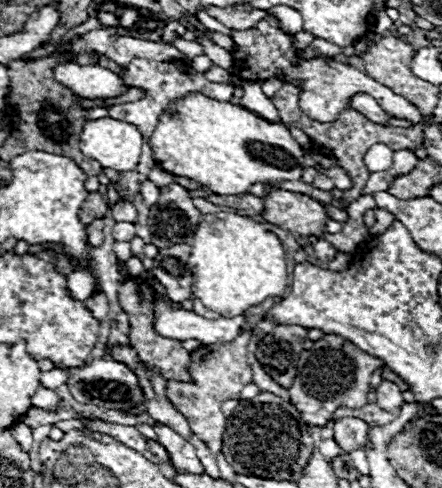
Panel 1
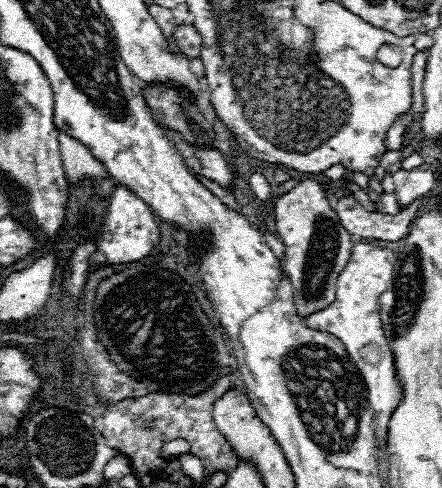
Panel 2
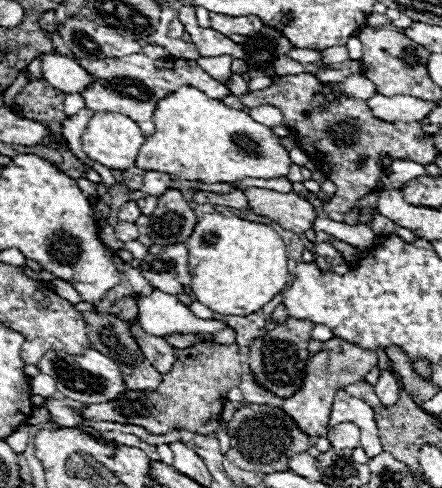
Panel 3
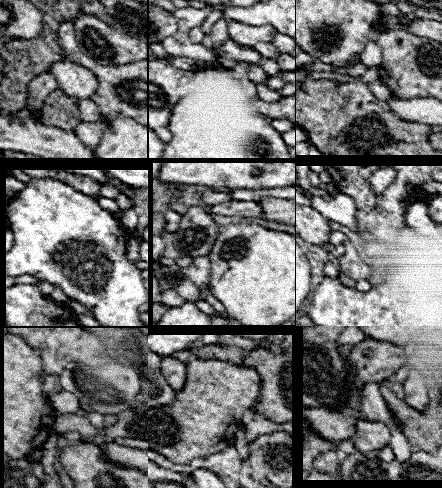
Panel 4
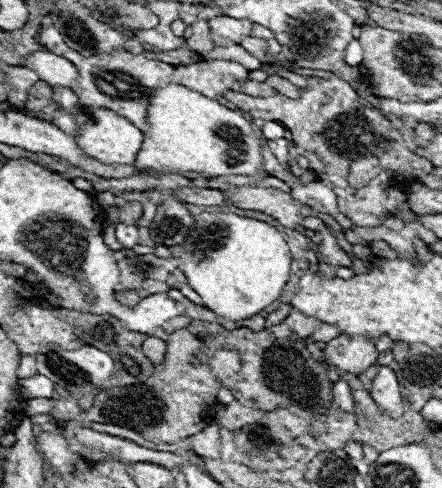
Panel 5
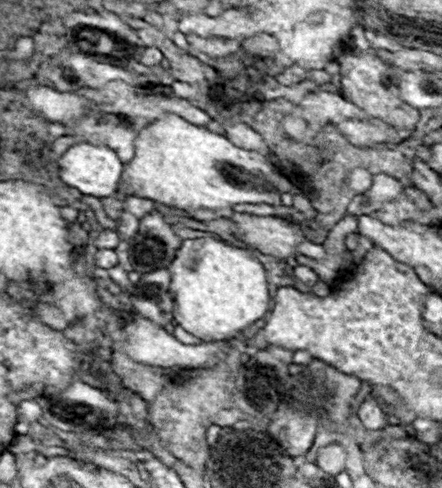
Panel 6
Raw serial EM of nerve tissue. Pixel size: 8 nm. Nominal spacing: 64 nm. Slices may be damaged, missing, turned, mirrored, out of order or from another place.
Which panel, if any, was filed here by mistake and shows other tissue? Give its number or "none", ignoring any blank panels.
2

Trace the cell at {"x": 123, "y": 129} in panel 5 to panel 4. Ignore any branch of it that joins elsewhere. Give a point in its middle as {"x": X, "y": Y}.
{"x": 133, "y": 150}

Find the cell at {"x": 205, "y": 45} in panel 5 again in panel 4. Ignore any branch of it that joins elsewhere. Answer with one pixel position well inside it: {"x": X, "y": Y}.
{"x": 220, "y": 32}

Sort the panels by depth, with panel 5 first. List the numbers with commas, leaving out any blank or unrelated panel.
5, 4, 3, 6, 1

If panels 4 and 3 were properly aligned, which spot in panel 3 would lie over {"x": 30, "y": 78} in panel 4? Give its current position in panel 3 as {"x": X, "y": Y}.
{"x": 13, "y": 69}

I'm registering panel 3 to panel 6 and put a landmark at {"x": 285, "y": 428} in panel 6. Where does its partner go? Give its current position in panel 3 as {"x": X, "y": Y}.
{"x": 302, "y": 404}

